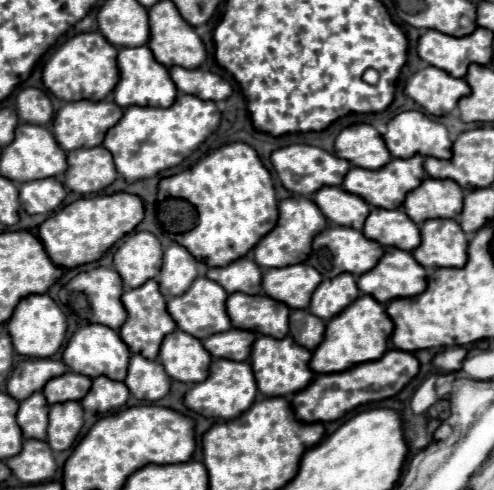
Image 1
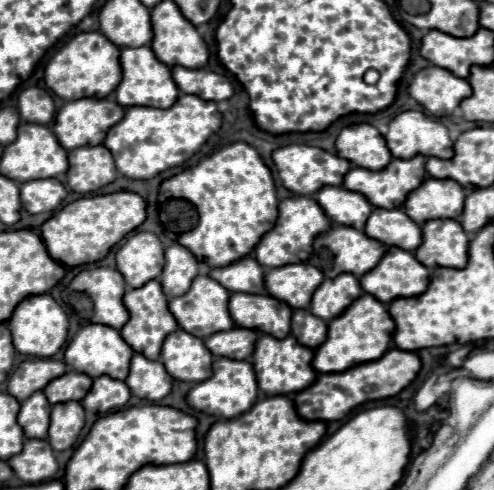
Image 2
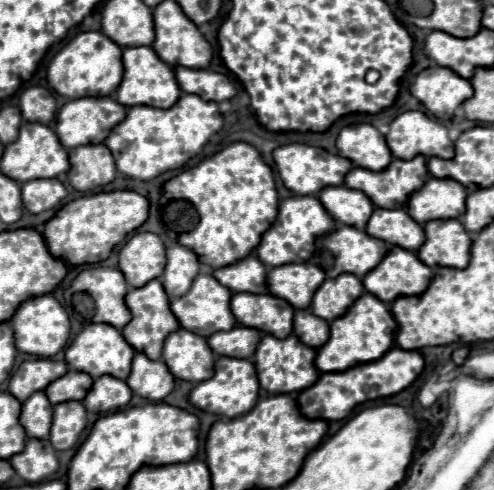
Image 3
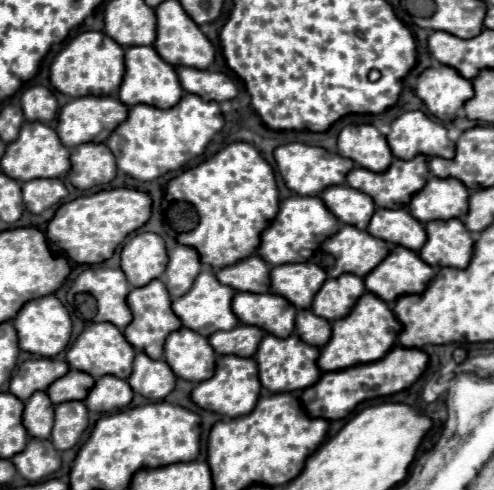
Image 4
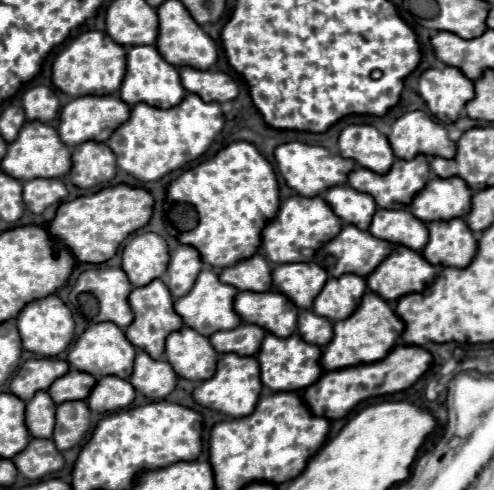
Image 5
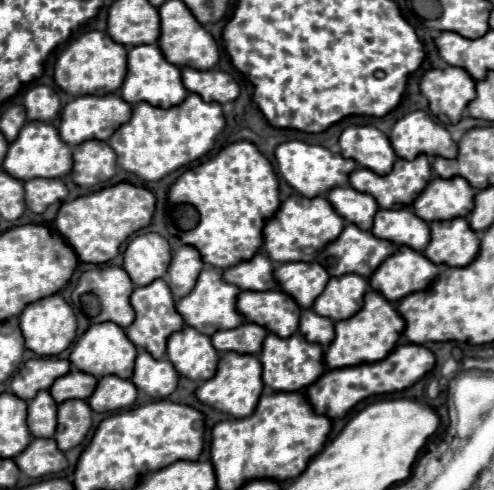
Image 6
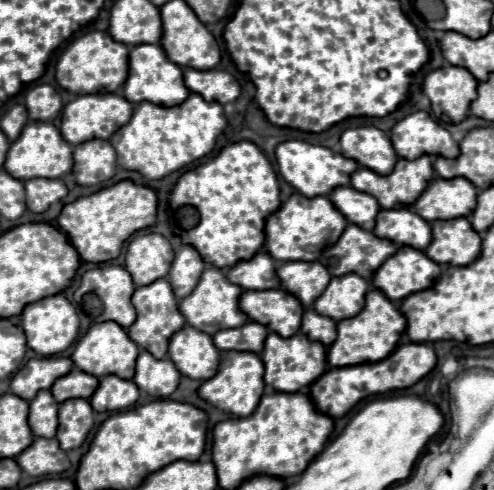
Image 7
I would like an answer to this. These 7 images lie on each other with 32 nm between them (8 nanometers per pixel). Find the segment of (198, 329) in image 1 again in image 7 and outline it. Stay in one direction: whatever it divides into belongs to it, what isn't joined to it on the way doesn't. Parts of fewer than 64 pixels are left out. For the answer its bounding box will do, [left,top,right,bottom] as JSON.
[180,268,248,336]

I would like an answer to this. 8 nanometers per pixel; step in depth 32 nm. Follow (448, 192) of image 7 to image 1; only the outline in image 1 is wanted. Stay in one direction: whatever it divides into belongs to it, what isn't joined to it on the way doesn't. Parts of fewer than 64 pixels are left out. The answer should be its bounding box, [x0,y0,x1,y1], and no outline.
[402,178,464,226]

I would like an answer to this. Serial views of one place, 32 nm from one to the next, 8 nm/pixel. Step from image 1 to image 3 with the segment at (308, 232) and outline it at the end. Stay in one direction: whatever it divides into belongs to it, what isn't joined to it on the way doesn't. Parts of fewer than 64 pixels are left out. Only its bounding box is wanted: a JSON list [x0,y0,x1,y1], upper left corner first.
[256,196,336,266]

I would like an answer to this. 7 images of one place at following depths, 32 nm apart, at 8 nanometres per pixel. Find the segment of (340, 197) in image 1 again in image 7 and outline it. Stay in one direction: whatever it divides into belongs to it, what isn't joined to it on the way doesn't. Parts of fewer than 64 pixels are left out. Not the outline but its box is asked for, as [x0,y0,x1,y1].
[330,186,380,230]

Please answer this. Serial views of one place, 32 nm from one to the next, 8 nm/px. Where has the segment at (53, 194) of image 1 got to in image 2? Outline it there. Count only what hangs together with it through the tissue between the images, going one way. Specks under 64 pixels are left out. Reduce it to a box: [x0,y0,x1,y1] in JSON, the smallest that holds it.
[20,178,66,214]

